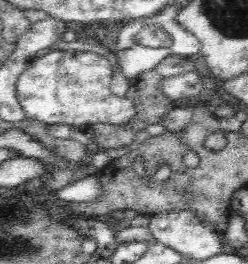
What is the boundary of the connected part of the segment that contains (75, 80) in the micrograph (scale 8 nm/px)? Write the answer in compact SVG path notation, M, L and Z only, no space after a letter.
M51 49L45 55L35 57L31 64L21 73L17 80L17 99L27 117L48 125L67 125L77 128L92 128L95 124L125 126L129 124L137 109L129 98L117 98L111 94L111 83L116 67L107 58L93 52L75 51L72 49Z

